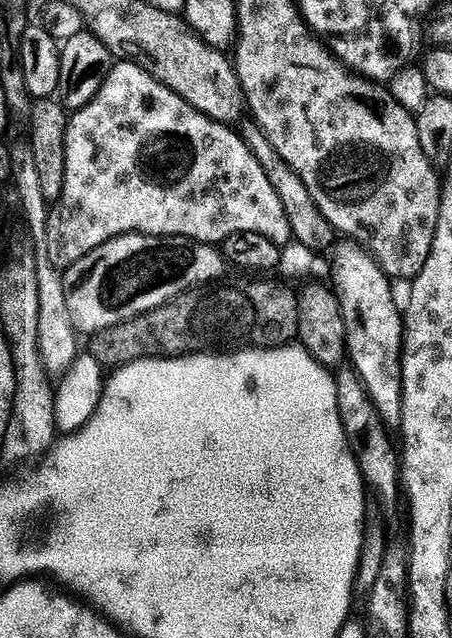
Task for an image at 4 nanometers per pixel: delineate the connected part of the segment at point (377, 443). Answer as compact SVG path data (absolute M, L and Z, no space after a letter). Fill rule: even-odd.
M357 376L338 378L338 411L346 440L350 443L354 458L358 461L358 471L363 478L370 479L381 491L381 497L397 503L400 498L400 454L390 443L391 431L384 425L381 416L374 406L373 400L362 379Z

